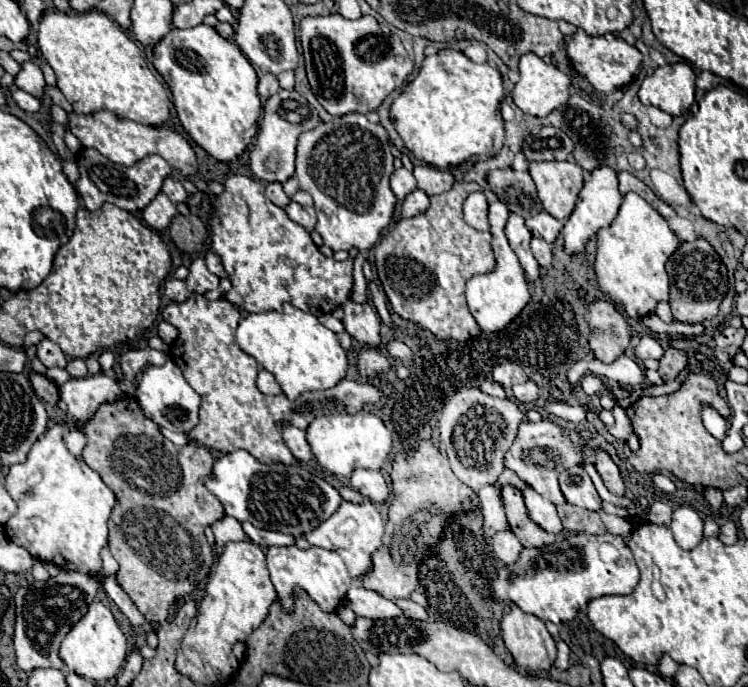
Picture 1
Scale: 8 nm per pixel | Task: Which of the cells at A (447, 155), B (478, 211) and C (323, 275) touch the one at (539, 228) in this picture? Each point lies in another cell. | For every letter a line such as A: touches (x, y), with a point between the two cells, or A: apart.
A: apart
B: apart
C: apart

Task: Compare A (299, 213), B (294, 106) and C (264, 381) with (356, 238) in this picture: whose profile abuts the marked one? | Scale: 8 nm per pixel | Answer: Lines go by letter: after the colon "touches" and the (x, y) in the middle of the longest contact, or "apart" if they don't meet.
A: touches (316, 217)
B: touches (297, 144)
C: apart

